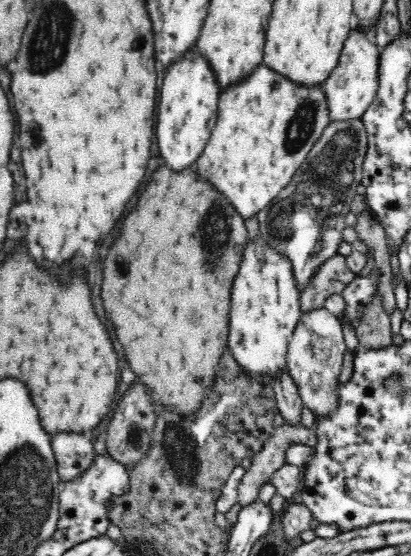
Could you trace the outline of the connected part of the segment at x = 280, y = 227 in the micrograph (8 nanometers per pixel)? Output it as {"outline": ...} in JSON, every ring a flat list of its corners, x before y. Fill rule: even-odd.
{"outline":[[361,118,347,122,330,122,323,130,321,138,317,138,315,146,311,148,311,152,307,154,305,162,295,172,291,182,279,192,269,206,257,212,263,243,291,263,292,275,295,277,299,292,311,285,311,278,329,258,338,255,339,246,343,242,343,229,348,227,345,224,345,216,349,214,349,206,357,196,355,186,362,182,362,166,367,147,368,134]]}

